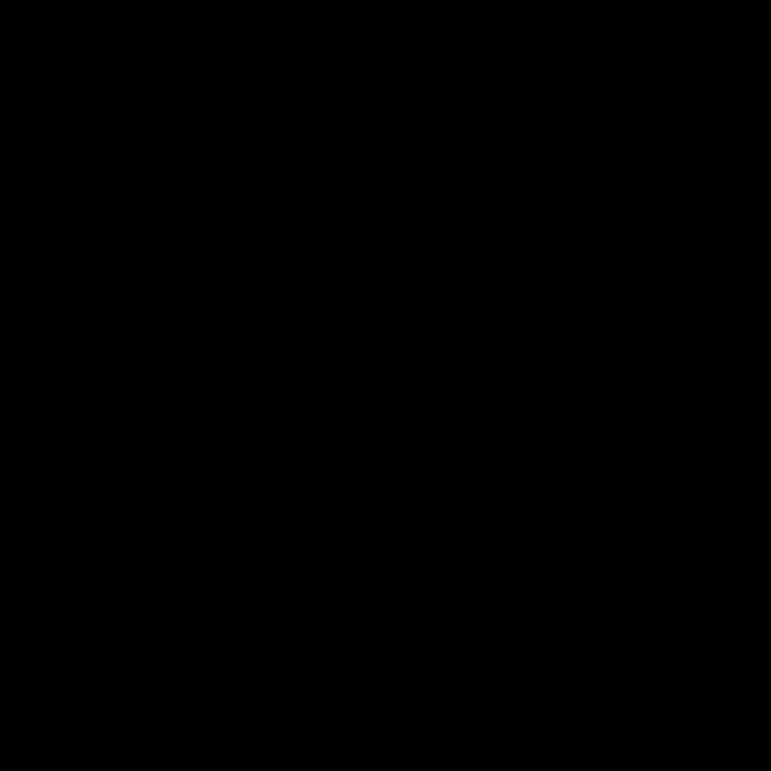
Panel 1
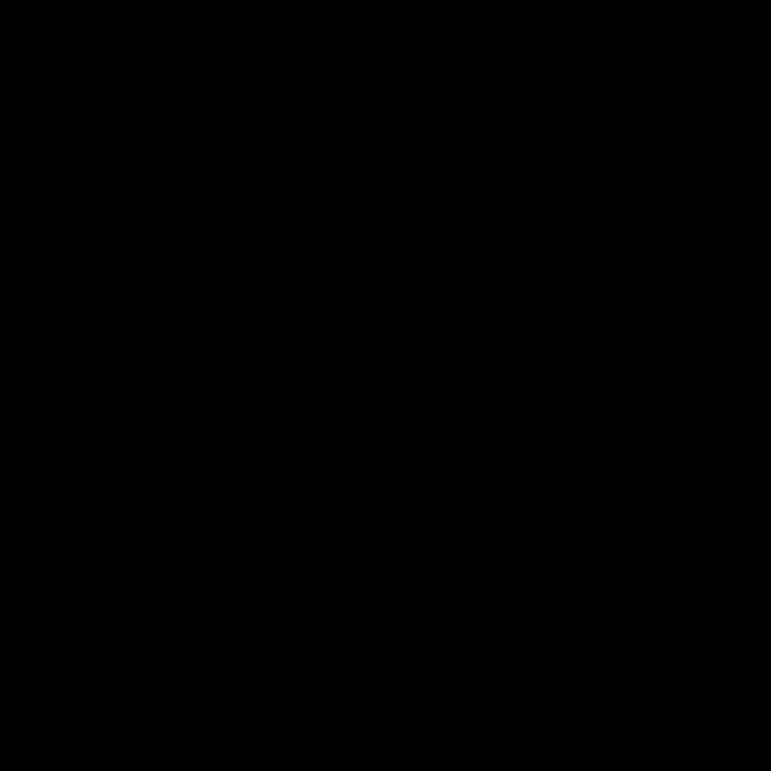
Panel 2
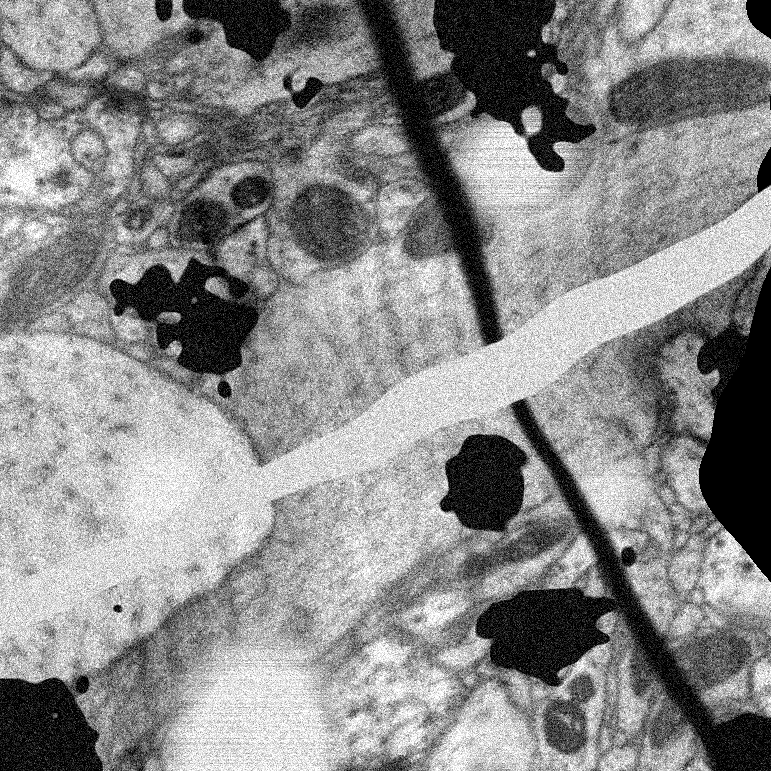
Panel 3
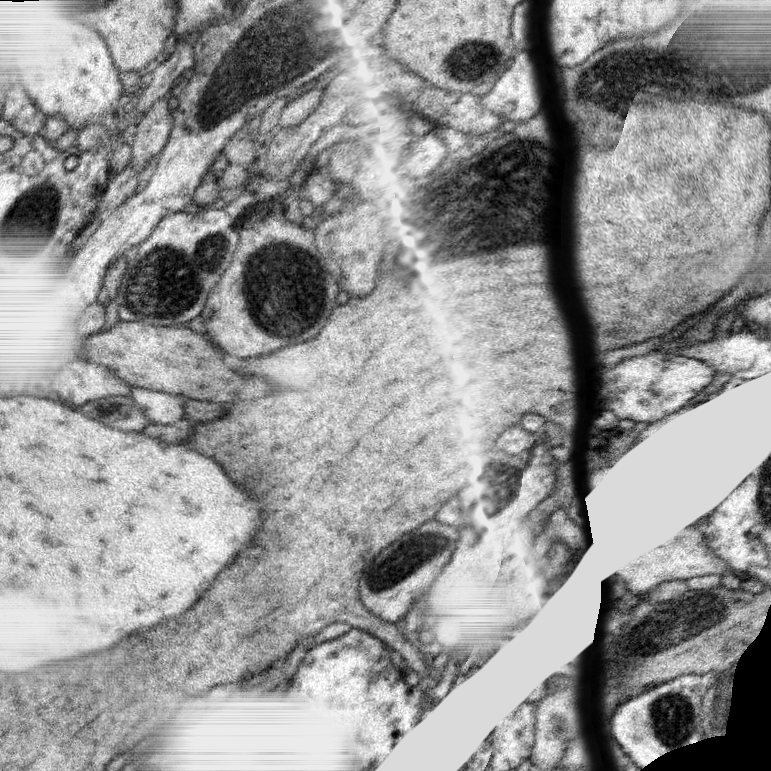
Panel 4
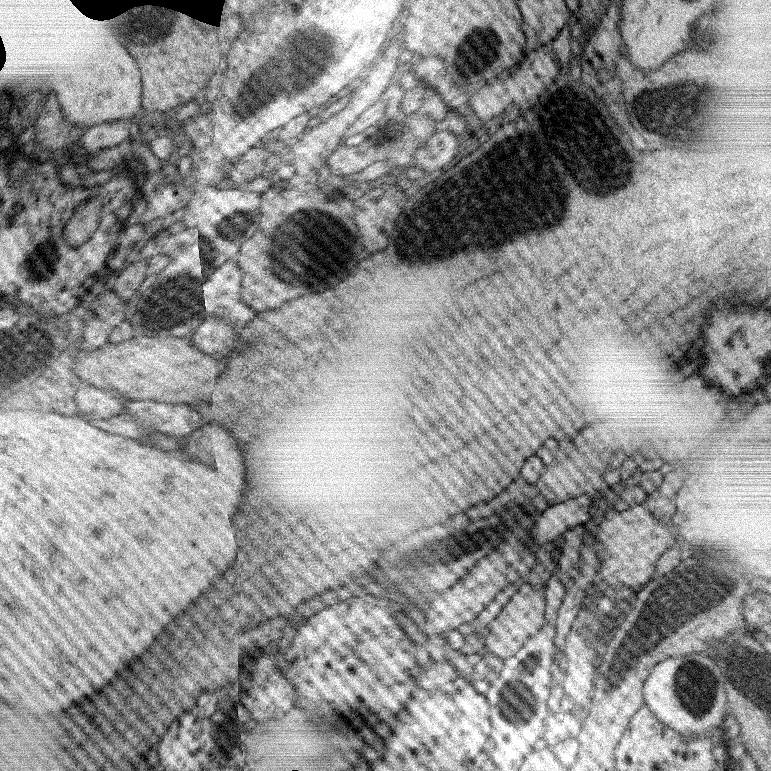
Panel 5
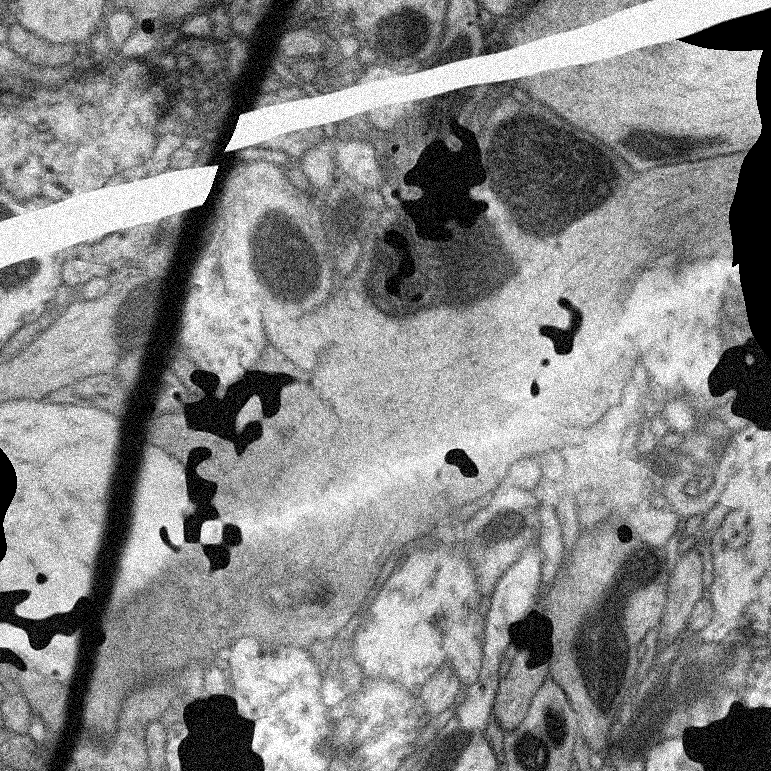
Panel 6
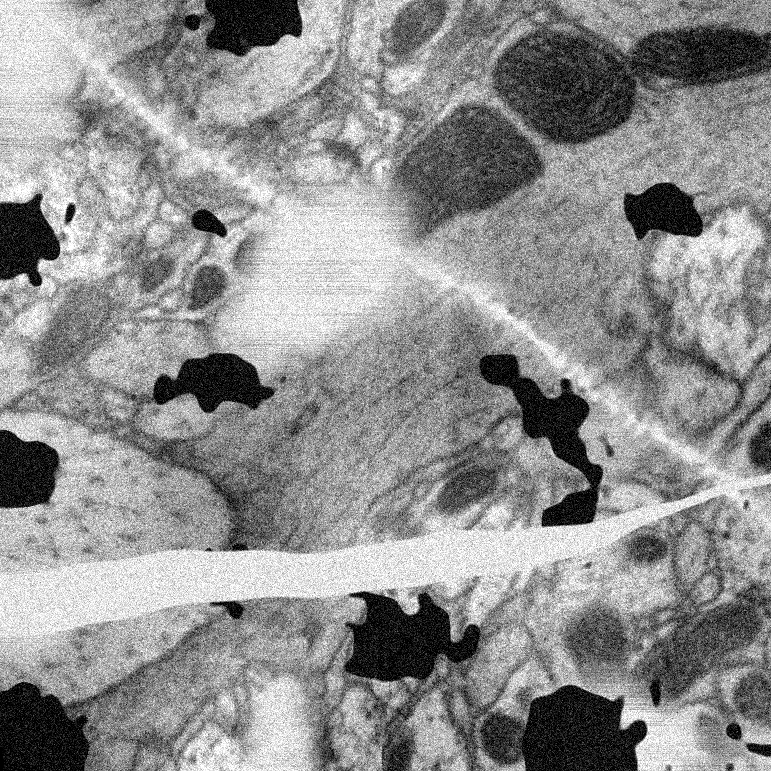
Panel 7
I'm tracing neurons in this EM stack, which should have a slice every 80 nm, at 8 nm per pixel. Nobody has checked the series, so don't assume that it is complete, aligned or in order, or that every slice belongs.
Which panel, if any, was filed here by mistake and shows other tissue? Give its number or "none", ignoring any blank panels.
none

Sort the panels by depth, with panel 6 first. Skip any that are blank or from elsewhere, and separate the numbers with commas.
6, 7, 3, 5, 4

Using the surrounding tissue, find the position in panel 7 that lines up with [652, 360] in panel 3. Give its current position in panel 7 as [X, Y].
[679, 243]

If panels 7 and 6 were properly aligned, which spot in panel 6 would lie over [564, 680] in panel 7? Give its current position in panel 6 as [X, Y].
[576, 701]

